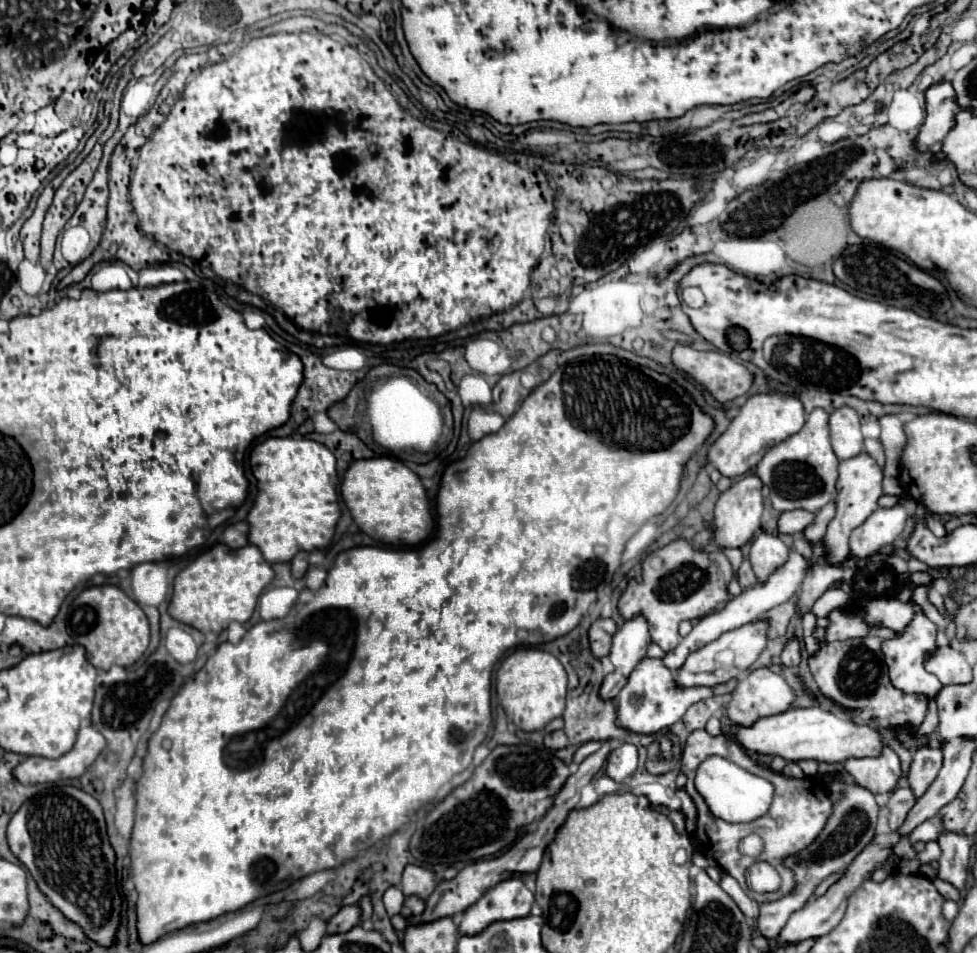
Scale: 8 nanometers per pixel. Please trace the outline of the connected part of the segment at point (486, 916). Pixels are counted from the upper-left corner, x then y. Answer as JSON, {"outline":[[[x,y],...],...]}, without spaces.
{"outline":[[[519,878],[501,880],[463,912],[459,930],[461,934],[479,934],[495,920],[523,918],[531,912],[533,902],[533,892]]]}

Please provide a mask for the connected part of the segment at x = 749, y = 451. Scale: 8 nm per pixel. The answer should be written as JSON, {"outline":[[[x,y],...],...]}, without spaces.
{"outline":[[[781,392],[755,394],[747,398],[741,412],[729,424],[727,432],[721,434],[709,448],[707,460],[723,476],[729,478],[743,476],[751,466],[755,466],[763,458],[763,454],[767,454],[767,450],[787,440],[789,436],[797,434],[803,428],[803,424],[805,424],[805,410],[795,394],[781,394]]]}

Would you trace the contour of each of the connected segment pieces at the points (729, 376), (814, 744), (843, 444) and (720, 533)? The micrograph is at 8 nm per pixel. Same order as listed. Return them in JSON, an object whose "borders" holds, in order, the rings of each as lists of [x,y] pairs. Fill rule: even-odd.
{"borders":[[[[677,344],[673,348],[673,364],[679,370],[693,376],[697,382],[701,382],[719,402],[727,402],[727,400],[747,394],[751,380],[753,380],[753,374],[743,364],[735,362],[733,358],[729,358],[721,352],[699,352],[699,350],[693,350],[691,346],[683,346],[683,344]]],[[[823,706],[791,708],[783,714],[773,714],[771,718],[759,718],[755,726],[733,724],[731,732],[745,750],[765,756],[781,756],[789,762],[807,758],[817,762],[843,762],[847,758],[879,756],[885,746],[883,738],[873,728],[853,722],[851,718],[845,718],[845,714],[835,714]]],[[[841,406],[839,410],[831,412],[829,430],[831,430],[831,444],[839,460],[847,460],[863,452],[861,422],[855,410],[851,410],[849,406]]],[[[745,476],[737,480],[729,490],[725,490],[715,506],[715,536],[713,542],[721,548],[741,548],[747,544],[755,532],[761,528],[759,520],[763,514],[763,494],[761,494],[763,482],[759,476]]]]}

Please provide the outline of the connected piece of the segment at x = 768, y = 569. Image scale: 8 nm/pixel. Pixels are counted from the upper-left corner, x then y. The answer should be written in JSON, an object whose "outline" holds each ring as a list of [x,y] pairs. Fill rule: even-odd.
{"outline":[[[759,532],[749,548],[749,562],[757,580],[765,580],[779,564],[787,560],[789,548],[779,540],[779,536],[769,532]]]}

